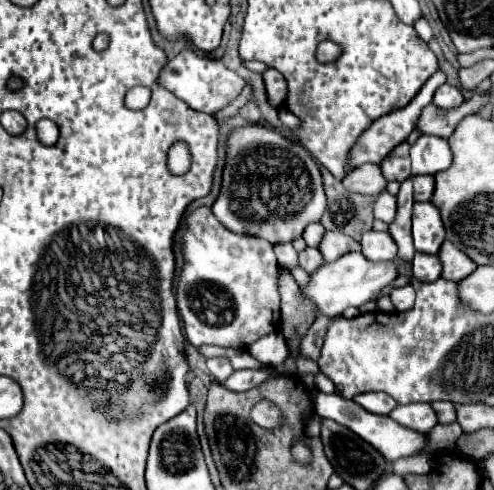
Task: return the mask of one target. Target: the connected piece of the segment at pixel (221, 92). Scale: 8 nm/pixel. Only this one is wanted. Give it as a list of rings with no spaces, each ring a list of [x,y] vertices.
[[[185,47],[175,59],[171,59],[163,67],[157,83],[167,91],[175,93],[179,99],[183,99],[191,109],[209,115],[225,107],[245,85],[245,81],[237,73],[227,69],[221,59],[199,59],[189,47]]]

